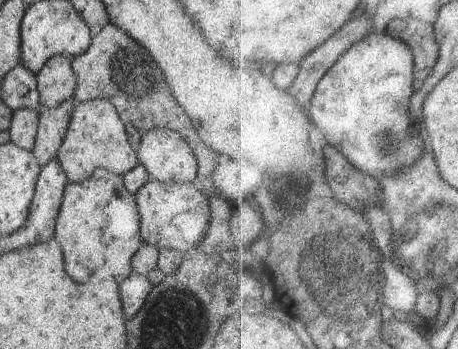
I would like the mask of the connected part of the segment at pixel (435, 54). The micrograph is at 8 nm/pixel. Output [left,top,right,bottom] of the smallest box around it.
[387,18,442,70]

